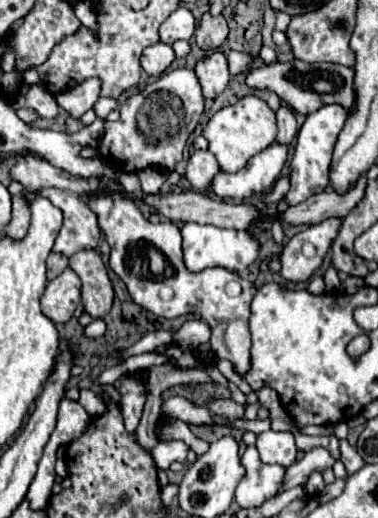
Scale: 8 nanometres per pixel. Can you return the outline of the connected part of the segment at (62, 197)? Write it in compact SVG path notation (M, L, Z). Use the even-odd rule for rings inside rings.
M42 188L36 190L36 194L46 196L64 214L64 224L58 232L52 252L72 256L80 250L94 250L98 246L100 228L96 214L88 208L88 204L82 202L78 194L58 188Z

